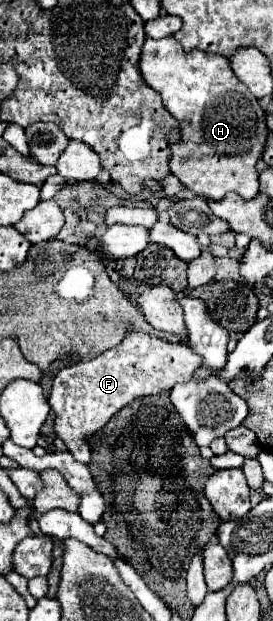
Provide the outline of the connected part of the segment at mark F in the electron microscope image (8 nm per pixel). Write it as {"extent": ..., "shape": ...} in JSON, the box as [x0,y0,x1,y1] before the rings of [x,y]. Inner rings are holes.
{"extent":[49,331,201,463],"shape":[[[127,331],[127,337],[117,347],[91,361],[73,361],[55,375],[49,395],[49,405],[57,415],[55,433],[65,441],[79,463],[89,463],[91,449],[85,437],[105,427],[107,421],[133,399],[157,395],[173,389],[177,383],[189,381],[201,363],[189,345],[169,343],[141,331]]]}

